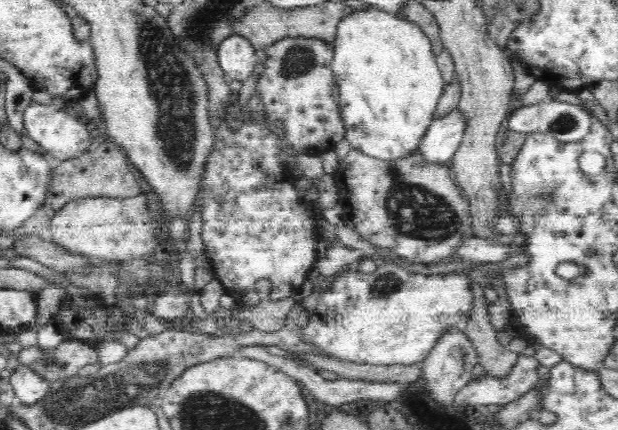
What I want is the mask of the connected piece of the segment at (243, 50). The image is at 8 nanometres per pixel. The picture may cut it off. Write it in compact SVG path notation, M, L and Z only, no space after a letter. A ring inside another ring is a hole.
M232 33L222 40L217 50L220 67L235 86L252 75L257 63L254 55L257 49L246 38Z

